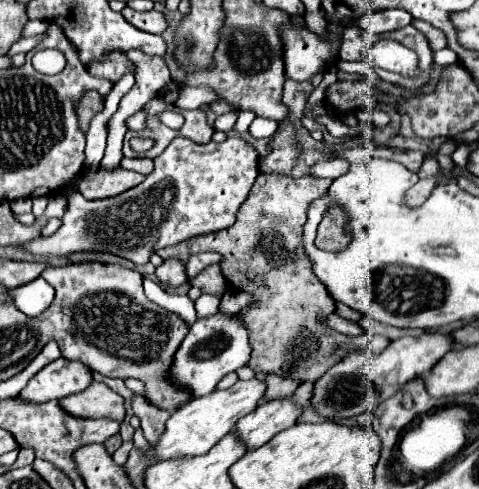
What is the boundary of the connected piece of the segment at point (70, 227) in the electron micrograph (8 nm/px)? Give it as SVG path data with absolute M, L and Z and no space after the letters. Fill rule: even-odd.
M178 136L176 140L172 140L172 144L168 144L168 148L164 150L164 154L160 154L160 156L154 160L154 164L156 164L154 172L152 172L142 184L138 184L136 188L132 188L132 190L128 190L128 192L124 192L124 194L120 194L120 196L112 196L112 198L104 198L104 200L86 200L80 192L70 192L70 194L68 194L68 210L66 210L66 214L64 214L64 218L62 218L60 230L58 230L56 234L48 236L48 238L34 238L32 242L26 244L26 250L32 252L32 254L54 254L54 256L68 256L68 254L72 254L72 252L110 252L110 254L128 258L128 260L132 260L134 264L146 264L146 262L150 260L150 254L156 252L156 248L172 246L172 244L178 244L178 242L188 240L188 238L192 238L192 236L210 234L210 232L224 230L224 228L232 226L234 220L236 220L236 212L238 212L240 204L246 200L246 196L248 196L248 192L250 192L250 188L252 188L256 176L260 174L260 172L258 172L258 150L256 150L252 144L248 144L246 140L238 138L238 136L228 136L222 144L216 144L216 142L196 144L196 142L188 140L188 138Z

